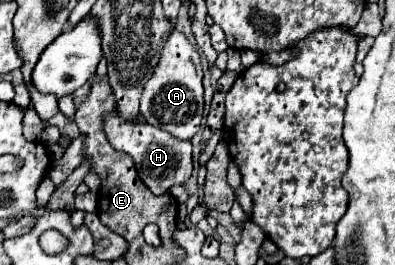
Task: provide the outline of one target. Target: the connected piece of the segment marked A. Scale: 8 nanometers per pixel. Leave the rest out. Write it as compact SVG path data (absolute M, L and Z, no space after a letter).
M172 31L160 53L158 65L152 77L146 81L140 97L140 115L154 127L172 133L176 139L192 139L200 129L204 113L204 87L202 87L202 65L200 53L180 33Z

